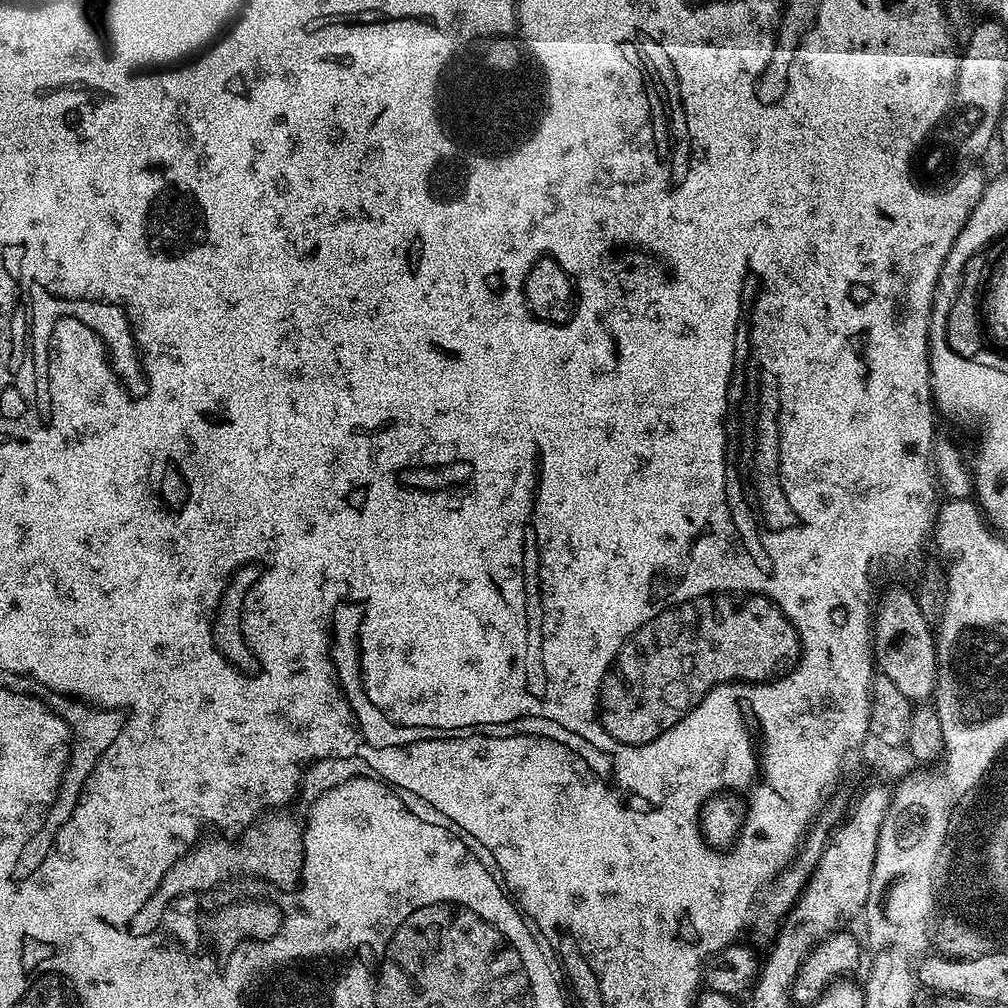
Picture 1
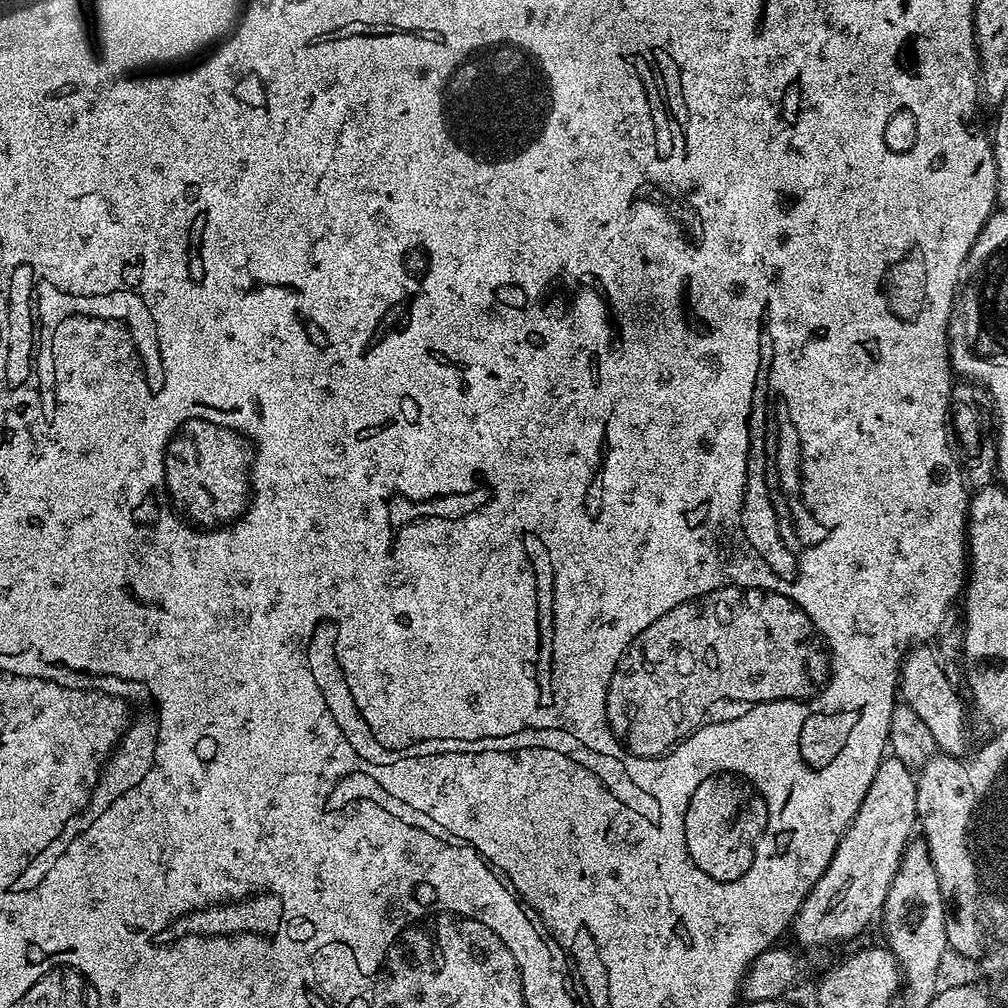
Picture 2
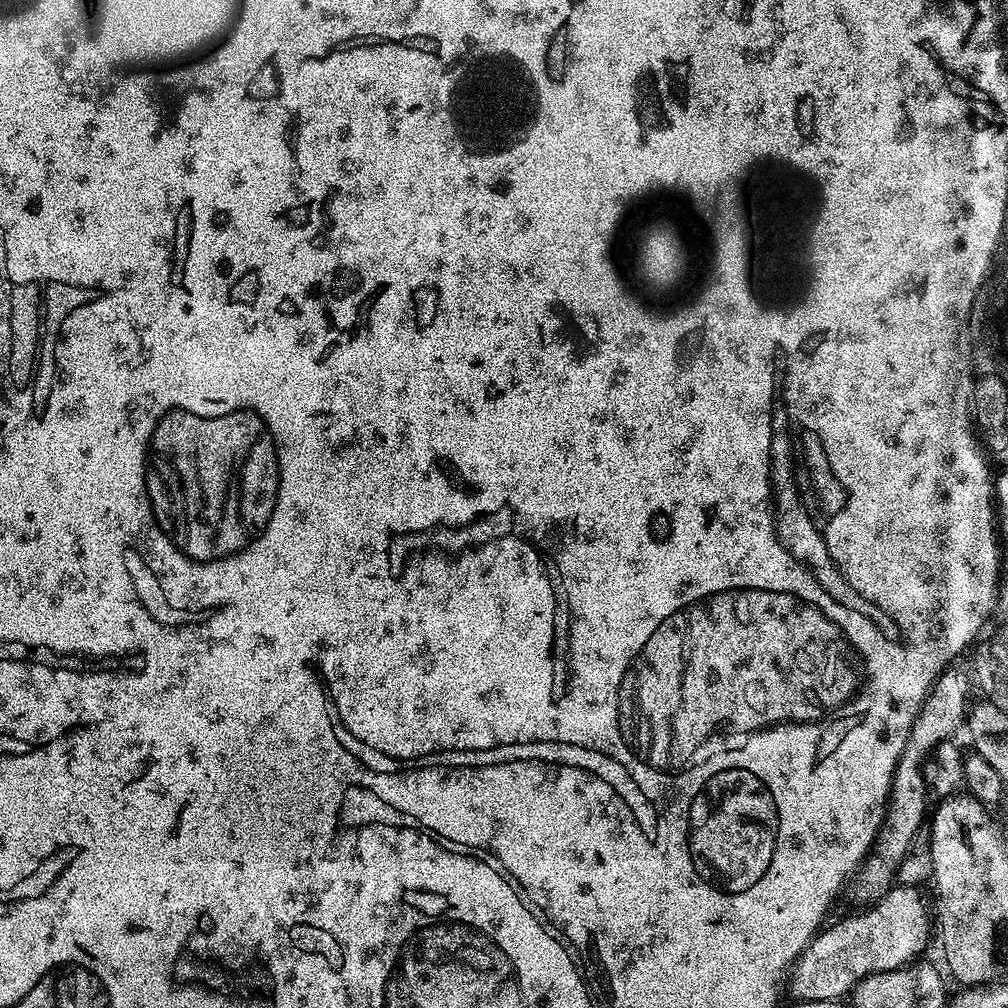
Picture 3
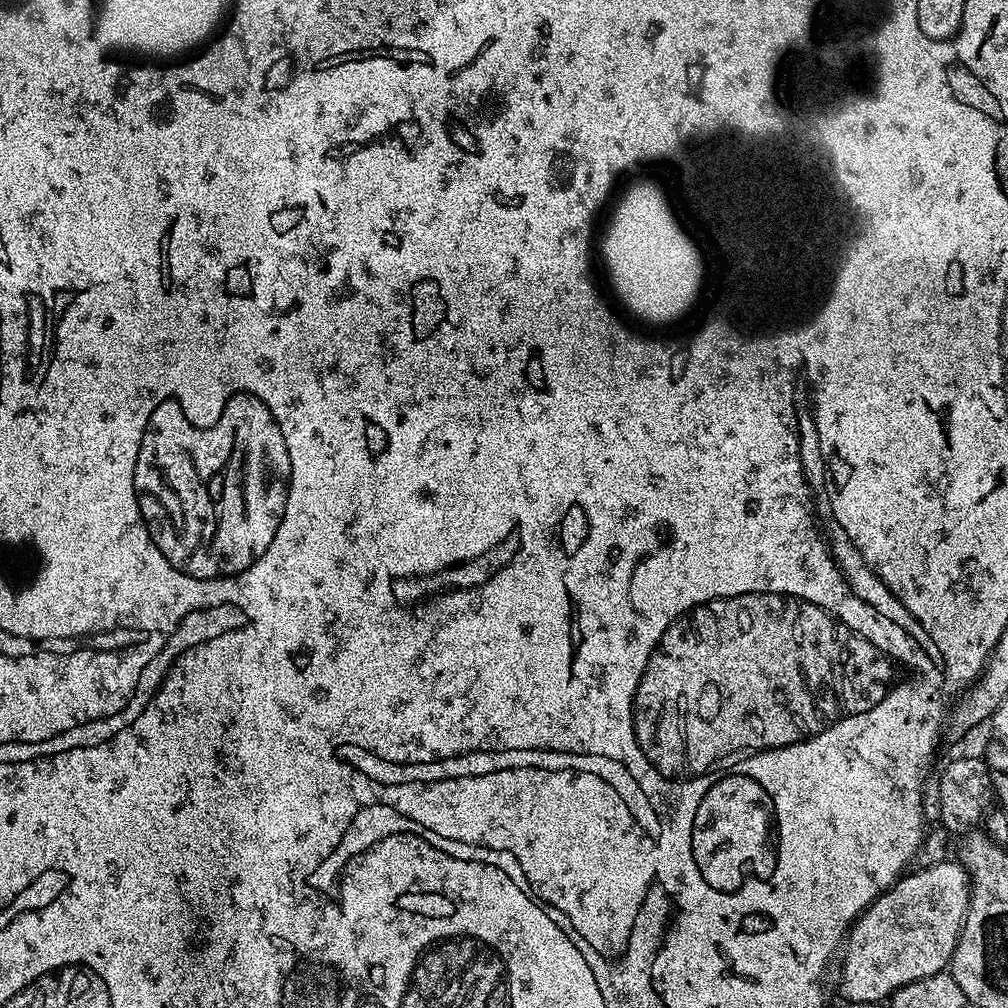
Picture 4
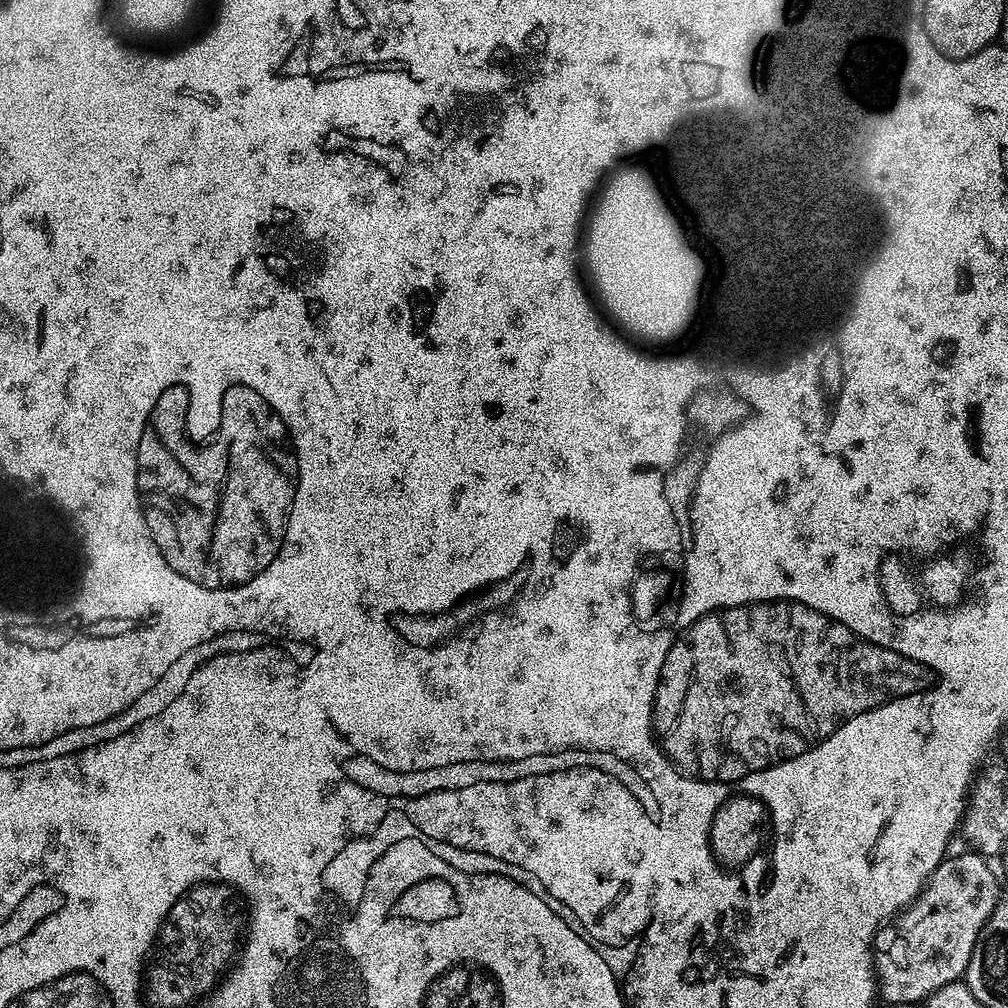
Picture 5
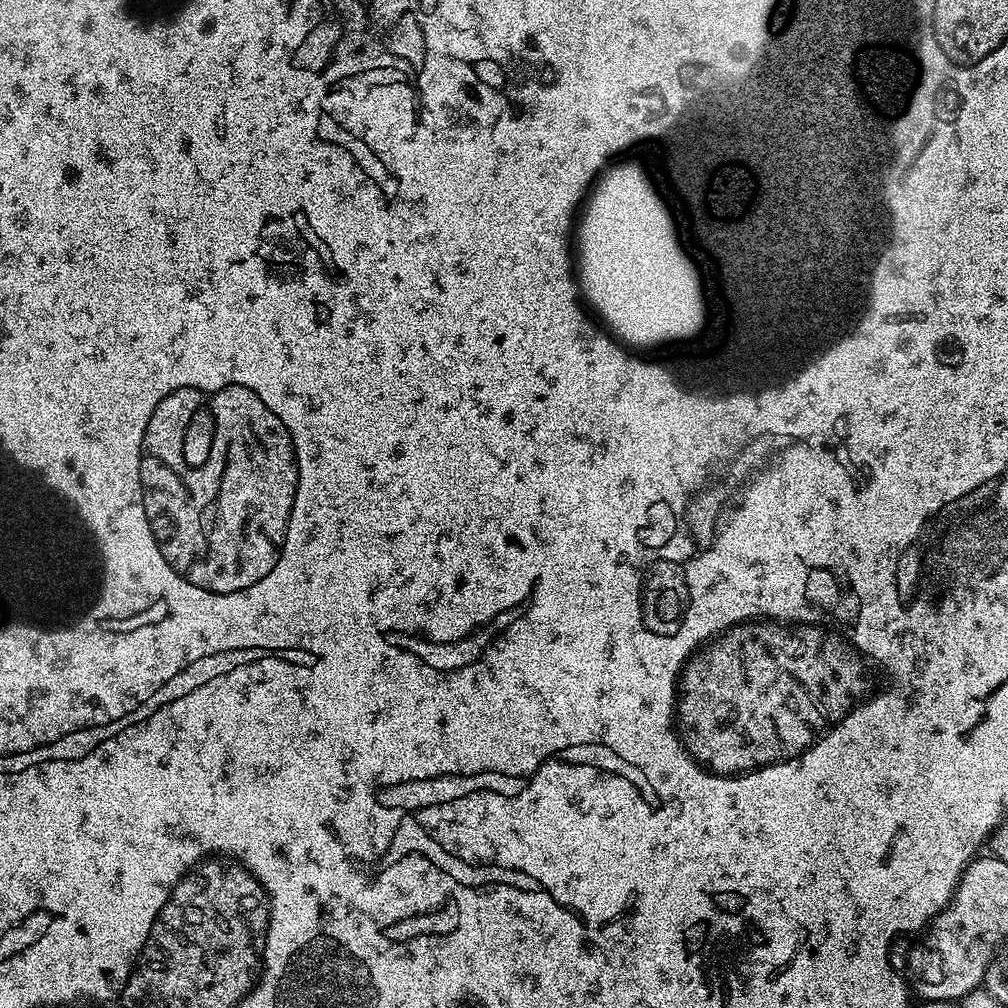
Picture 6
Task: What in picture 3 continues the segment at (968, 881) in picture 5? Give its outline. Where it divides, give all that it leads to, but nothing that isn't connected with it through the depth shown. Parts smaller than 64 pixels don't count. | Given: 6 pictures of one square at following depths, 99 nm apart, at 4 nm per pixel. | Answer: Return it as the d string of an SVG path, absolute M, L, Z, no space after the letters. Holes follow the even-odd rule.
M893 886L887 893L871 906L865 907L865 912L856 912L837 924L829 923L823 930L817 932L811 944L802 950L802 954L792 965L788 973L786 992L797 1001L804 1000L837 1000L847 997L858 982L862 982L870 974L882 974L886 970L898 970L913 963L916 956L928 944L928 939L934 936L934 916L928 913L928 904L920 893L919 887Z

